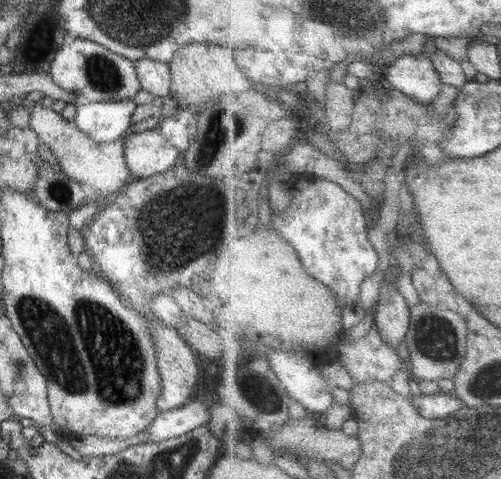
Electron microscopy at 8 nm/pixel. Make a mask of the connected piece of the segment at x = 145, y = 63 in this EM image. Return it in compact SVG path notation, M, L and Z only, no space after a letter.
M140 58L134 61L134 67L143 90L155 97L166 97L171 93L171 73L167 63Z

